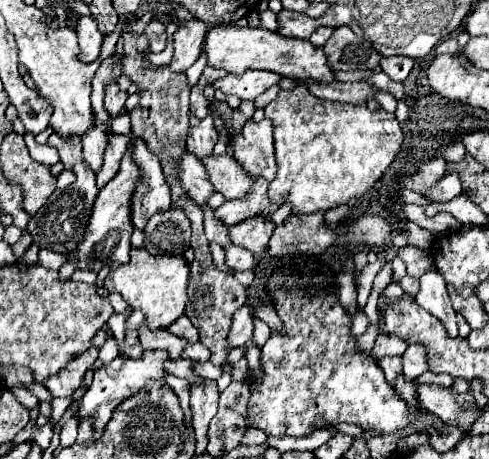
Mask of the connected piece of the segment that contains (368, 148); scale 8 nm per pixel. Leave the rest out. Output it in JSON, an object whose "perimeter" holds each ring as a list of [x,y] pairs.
{"perimeter":[[[305,86],[293,90],[279,90],[277,98],[265,108],[265,118],[273,122],[275,138],[275,158],[277,158],[277,176],[269,184],[269,198],[279,202],[281,196],[287,196],[287,202],[293,204],[295,214],[307,214],[317,210],[329,210],[347,202],[361,198],[389,168],[403,144],[403,132],[395,114],[379,110],[369,110],[367,104],[345,104],[315,98],[307,92]]]}

